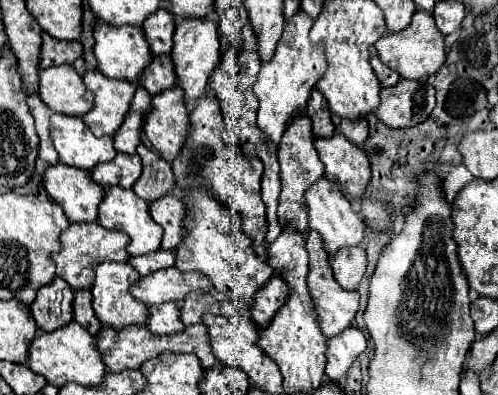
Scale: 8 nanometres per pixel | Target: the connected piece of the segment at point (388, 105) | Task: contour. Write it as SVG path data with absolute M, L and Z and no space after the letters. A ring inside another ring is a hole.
M371 56L371 66L379 78L381 88L381 102L375 110L375 116L381 120L381 124L389 126L389 128L409 128L409 126L417 126L419 122L425 122L431 114L431 110L435 108L435 92L433 86L429 82L419 82L419 80L399 80L399 74L389 70L389 66L385 66L377 56Z

